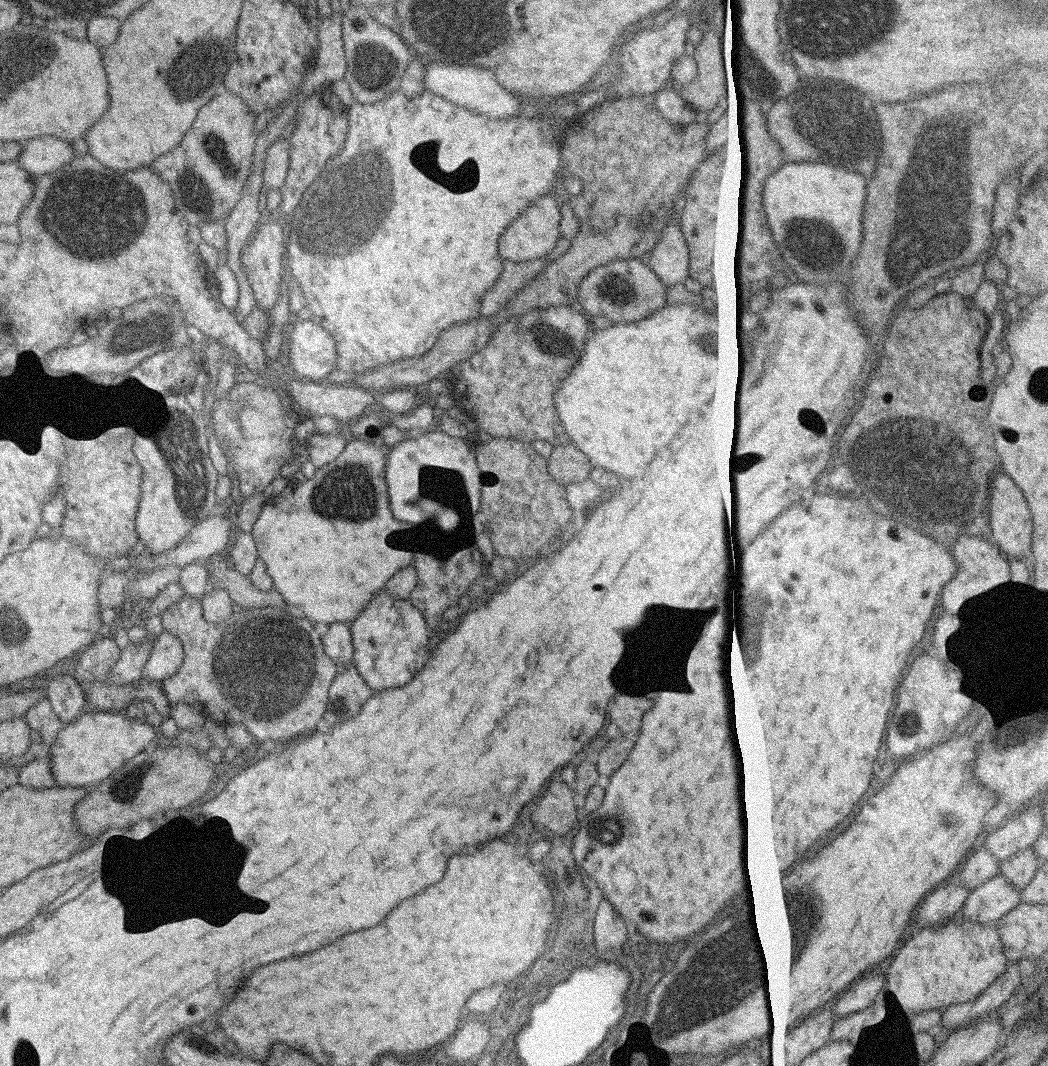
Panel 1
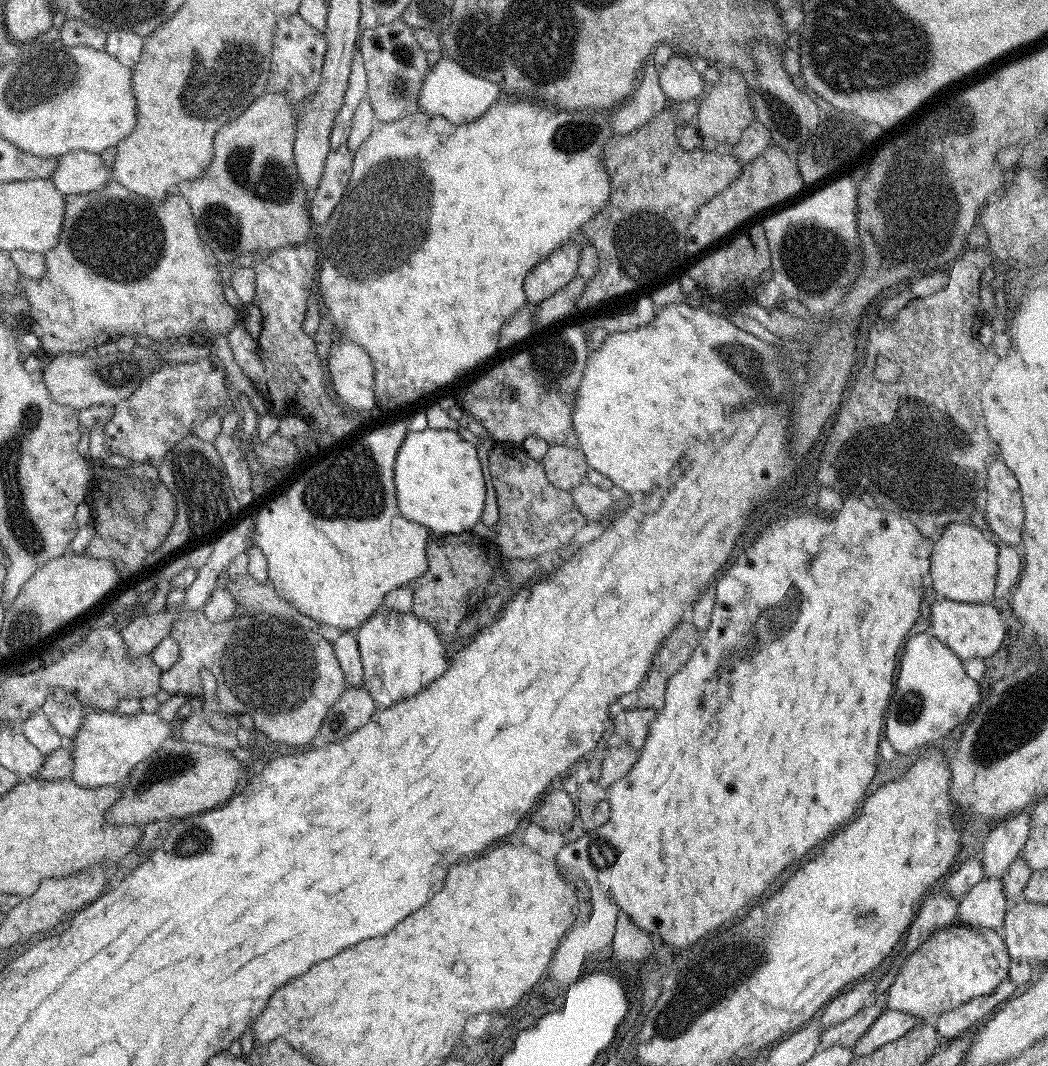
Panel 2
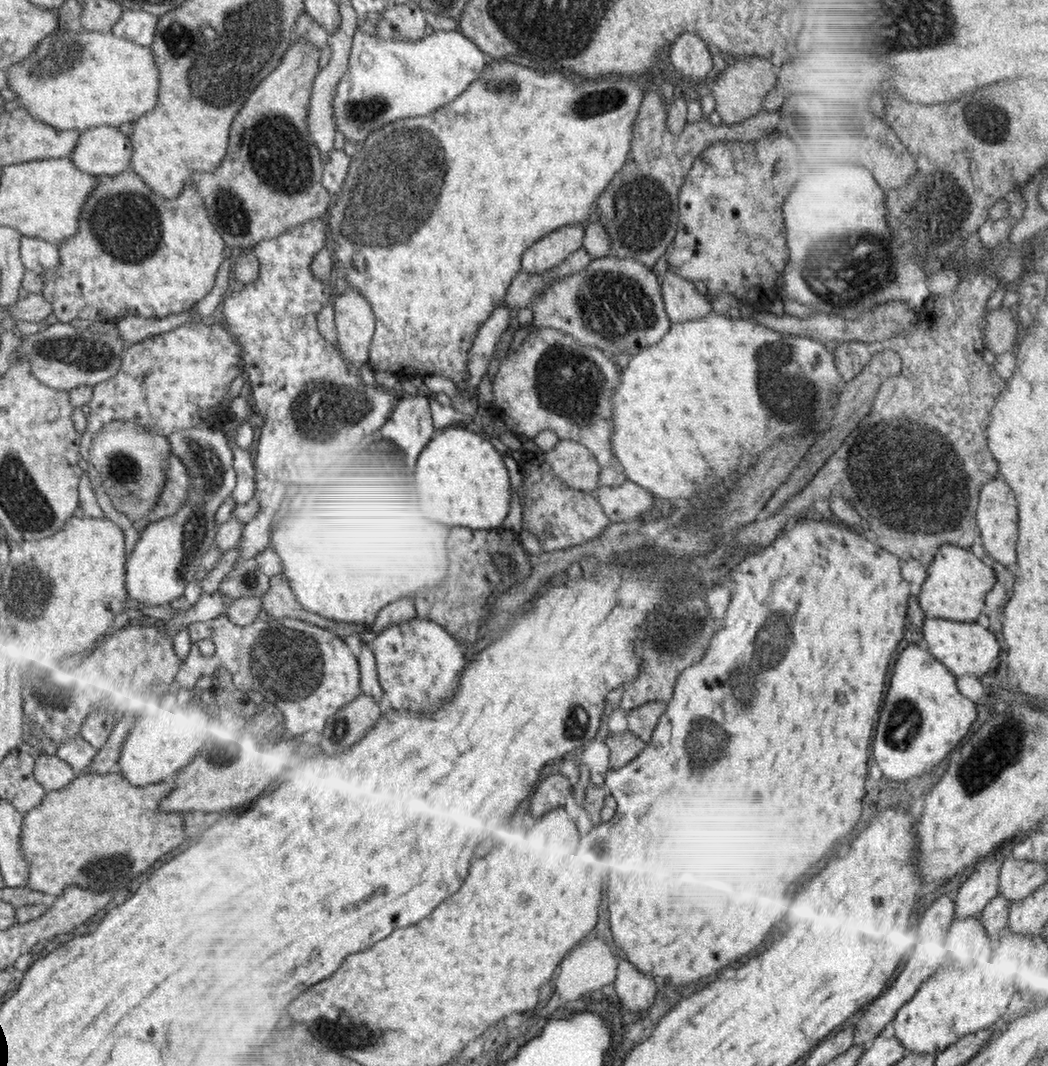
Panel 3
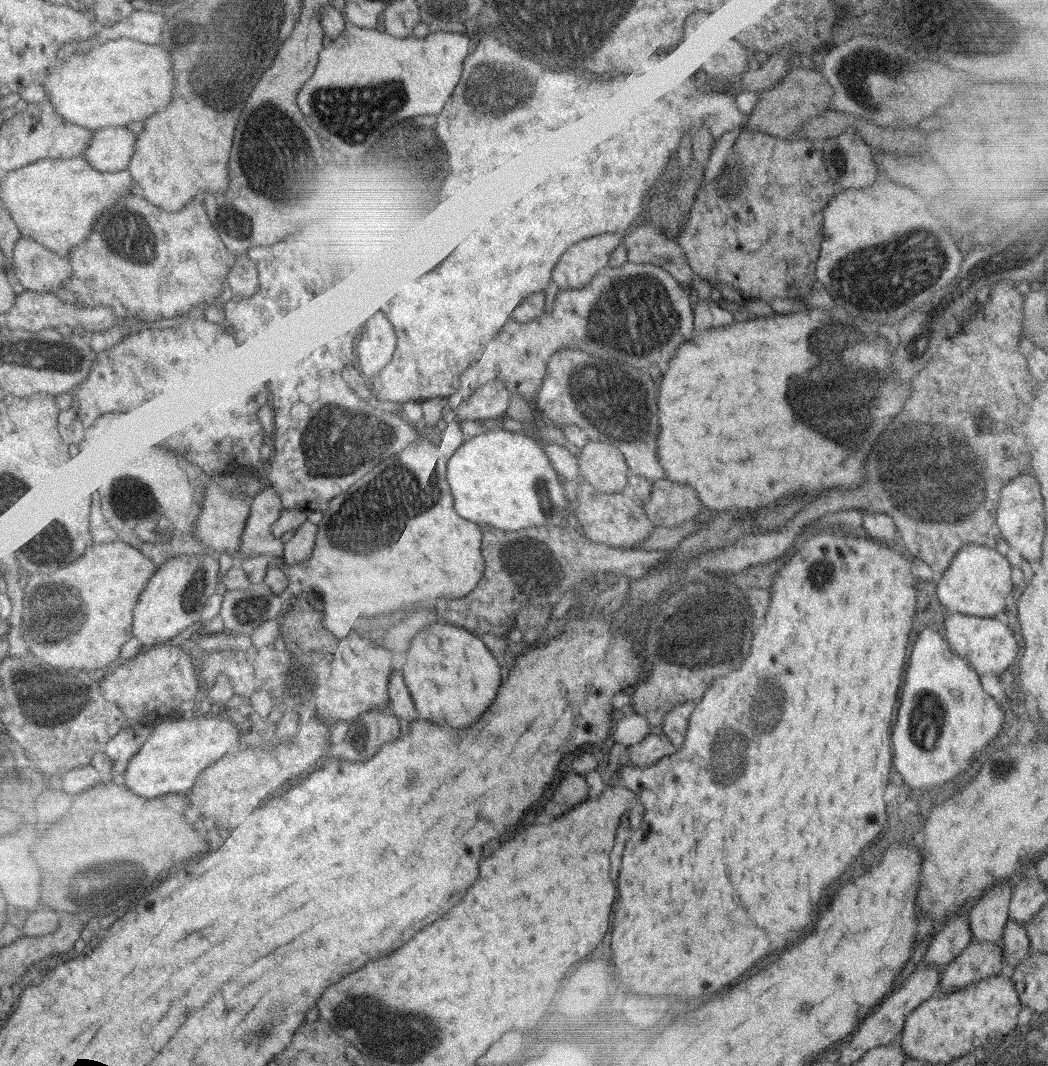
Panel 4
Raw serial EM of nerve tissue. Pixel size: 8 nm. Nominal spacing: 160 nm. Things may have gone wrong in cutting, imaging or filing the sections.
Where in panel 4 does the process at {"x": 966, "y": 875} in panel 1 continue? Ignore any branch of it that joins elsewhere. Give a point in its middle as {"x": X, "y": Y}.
{"x": 948, "y": 945}

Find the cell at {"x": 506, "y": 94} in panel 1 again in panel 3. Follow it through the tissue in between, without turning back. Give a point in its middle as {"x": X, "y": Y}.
{"x": 386, "y": 79}

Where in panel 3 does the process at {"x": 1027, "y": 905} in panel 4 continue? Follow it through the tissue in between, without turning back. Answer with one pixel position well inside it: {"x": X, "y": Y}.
{"x": 1019, "y": 880}

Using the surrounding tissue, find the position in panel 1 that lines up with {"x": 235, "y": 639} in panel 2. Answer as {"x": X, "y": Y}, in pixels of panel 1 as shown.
{"x": 243, "y": 639}

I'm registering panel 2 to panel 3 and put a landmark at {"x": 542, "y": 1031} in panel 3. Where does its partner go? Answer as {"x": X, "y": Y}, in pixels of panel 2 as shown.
{"x": 527, "y": 1040}

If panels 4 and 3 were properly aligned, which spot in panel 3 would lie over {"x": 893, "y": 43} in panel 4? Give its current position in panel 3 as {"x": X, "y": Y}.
{"x": 867, "y": 37}

